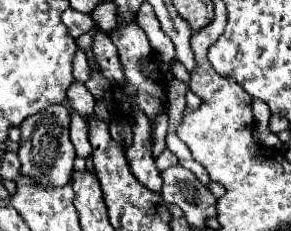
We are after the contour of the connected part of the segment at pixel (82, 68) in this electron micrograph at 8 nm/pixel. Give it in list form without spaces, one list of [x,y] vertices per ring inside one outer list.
[[[77,51],[77,55],[75,55],[75,63],[73,63],[73,77],[75,77],[75,81],[81,81],[81,83],[85,83],[87,79],[89,79],[89,61],[87,61],[87,57],[85,57],[85,51]]]

